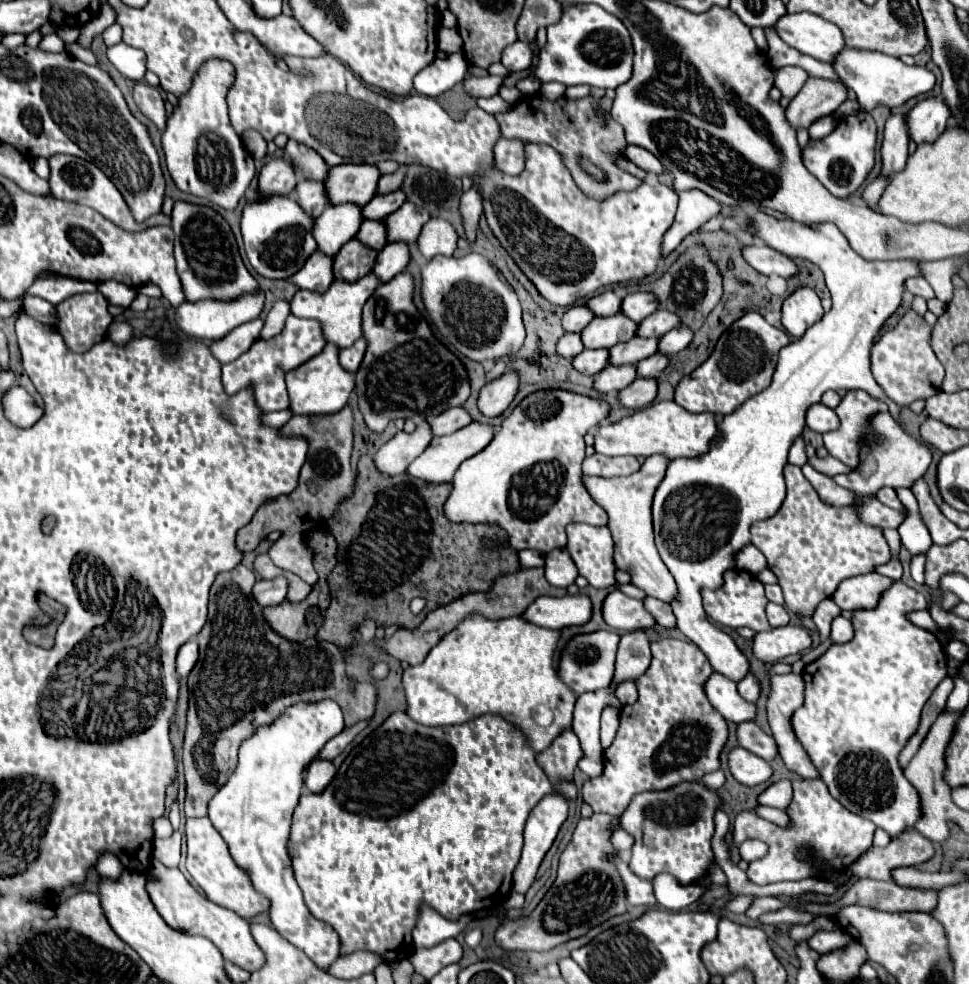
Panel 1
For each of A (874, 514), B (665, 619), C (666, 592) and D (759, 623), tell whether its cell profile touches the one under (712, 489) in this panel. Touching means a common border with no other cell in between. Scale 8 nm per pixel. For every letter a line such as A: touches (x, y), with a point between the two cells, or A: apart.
A: touches (892, 417)
B: touches (673, 614)
C: touches (654, 538)
D: touches (713, 590)

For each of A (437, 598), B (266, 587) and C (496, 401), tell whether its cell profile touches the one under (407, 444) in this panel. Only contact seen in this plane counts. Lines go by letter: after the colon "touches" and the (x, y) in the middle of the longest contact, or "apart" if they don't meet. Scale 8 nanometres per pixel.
A: touches (381, 472)
B: apart
C: apart

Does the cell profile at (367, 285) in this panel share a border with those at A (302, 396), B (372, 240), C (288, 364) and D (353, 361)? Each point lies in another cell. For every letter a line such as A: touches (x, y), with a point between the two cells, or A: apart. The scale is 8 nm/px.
A: touches (335, 344)
B: apart
C: touches (312, 319)
D: touches (351, 345)

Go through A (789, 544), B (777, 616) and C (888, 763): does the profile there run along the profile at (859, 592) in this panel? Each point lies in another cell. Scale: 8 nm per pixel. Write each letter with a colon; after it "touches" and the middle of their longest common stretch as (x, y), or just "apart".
A: touches (850, 577)
B: apart
C: touches (876, 602)

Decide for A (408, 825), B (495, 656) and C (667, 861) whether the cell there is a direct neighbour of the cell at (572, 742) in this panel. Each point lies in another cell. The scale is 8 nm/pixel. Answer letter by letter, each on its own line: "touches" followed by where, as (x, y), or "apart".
A: touches (543, 771)
B: touches (553, 739)
C: apart

